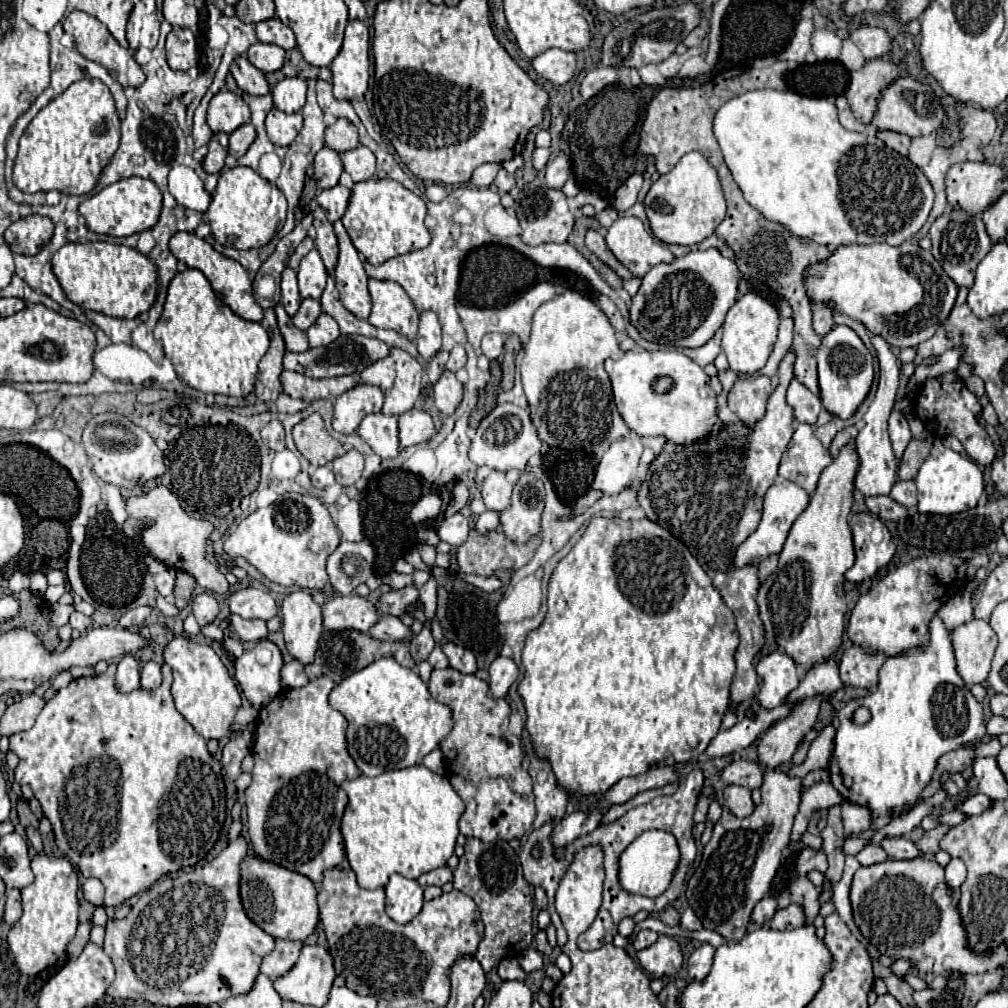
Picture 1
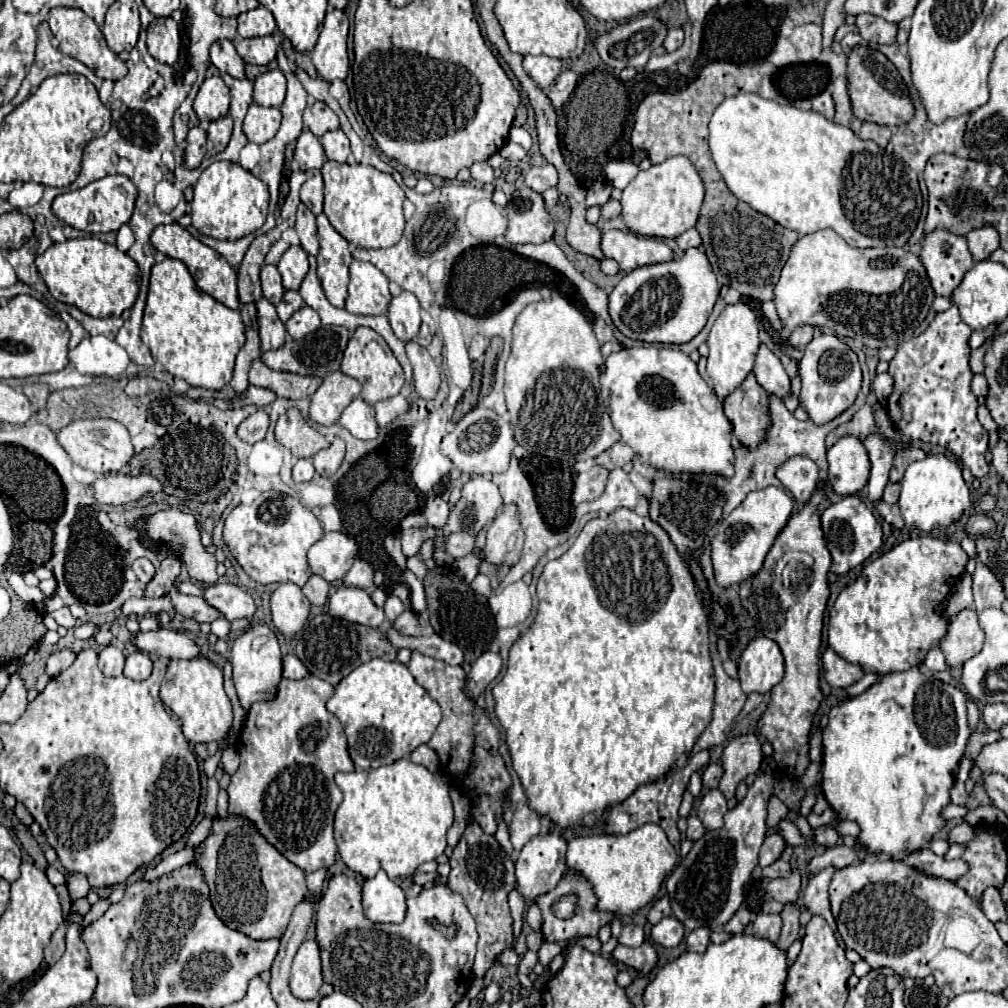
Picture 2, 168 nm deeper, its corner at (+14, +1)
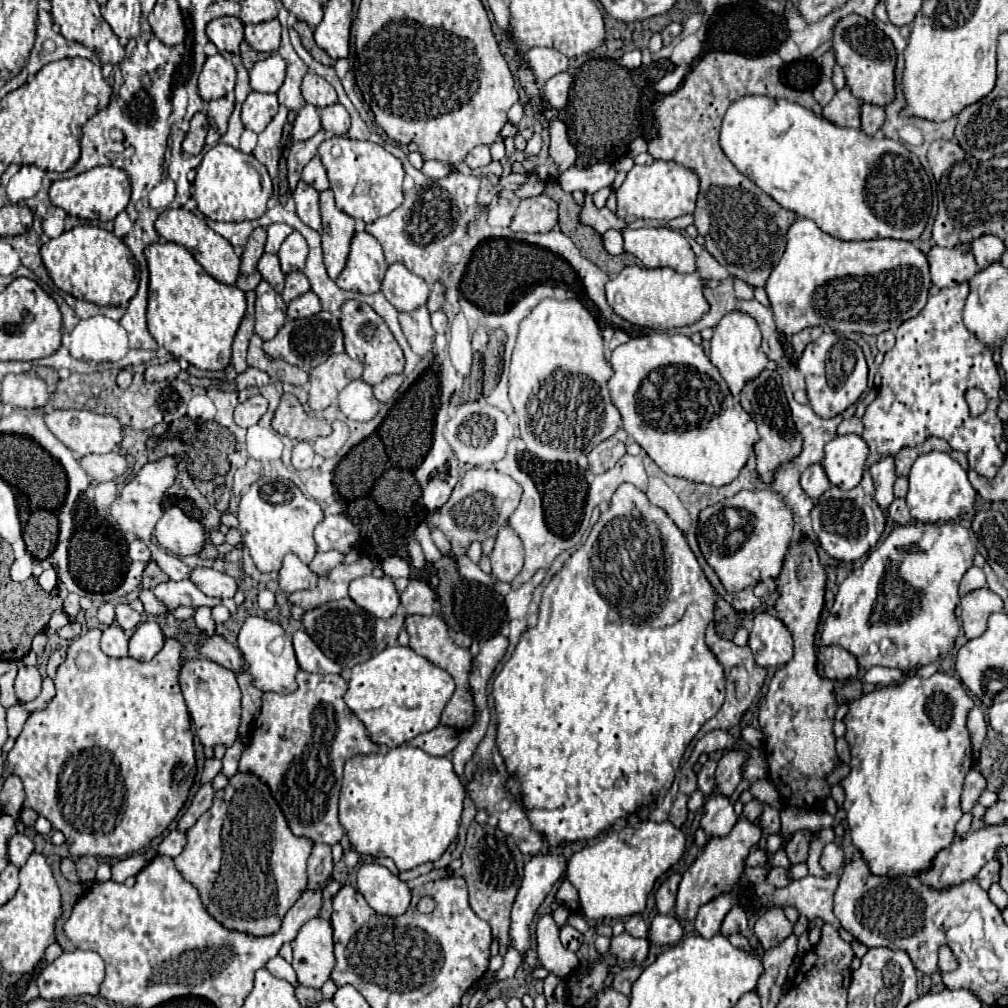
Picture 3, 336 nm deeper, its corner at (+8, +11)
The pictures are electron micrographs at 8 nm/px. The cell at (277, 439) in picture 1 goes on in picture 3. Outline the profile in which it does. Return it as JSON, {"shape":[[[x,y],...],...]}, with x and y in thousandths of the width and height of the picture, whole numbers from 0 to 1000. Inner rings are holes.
{"shape":[[[254,392],[254,394],[244,396],[242,400],[238,400],[232,406],[232,418],[236,424],[246,426],[246,424],[254,422],[264,408],[266,408],[266,398],[260,392]]]}

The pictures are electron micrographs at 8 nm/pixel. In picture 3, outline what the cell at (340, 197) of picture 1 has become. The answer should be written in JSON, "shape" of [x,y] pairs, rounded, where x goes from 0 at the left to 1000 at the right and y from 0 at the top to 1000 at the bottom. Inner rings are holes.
{"shape":[[[315,154],[302,166],[300,170],[300,180],[304,180],[306,184],[310,184],[313,189],[323,189],[327,186],[325,176],[323,176],[323,168],[319,164],[319,160],[315,158]]]}

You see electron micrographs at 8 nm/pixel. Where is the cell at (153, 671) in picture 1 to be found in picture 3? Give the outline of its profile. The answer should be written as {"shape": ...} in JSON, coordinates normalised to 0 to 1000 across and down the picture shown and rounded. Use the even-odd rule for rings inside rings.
{"shape":[[[139,618],[129,634],[129,652],[135,656],[151,656],[151,652],[161,644],[163,630],[157,618]]]}

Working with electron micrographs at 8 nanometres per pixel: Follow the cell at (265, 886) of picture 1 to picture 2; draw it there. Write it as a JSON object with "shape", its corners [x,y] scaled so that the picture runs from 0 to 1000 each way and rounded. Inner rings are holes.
{"shape":[[[212,811],[208,828],[194,840],[190,858],[202,864],[208,880],[208,894],[214,908],[248,932],[280,930],[292,900],[304,888],[304,868],[290,858],[272,838],[266,838],[258,824],[244,811]],[[220,842],[220,856],[216,854]]]}

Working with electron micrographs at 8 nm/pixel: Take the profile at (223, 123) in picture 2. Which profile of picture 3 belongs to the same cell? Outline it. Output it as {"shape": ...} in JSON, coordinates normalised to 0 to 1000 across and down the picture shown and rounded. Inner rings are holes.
{"shape":[[[220,96],[220,98],[214,98],[214,100],[208,100],[204,104],[204,112],[206,112],[206,120],[208,124],[218,132],[222,134],[224,128],[226,128],[226,118],[232,110],[232,98],[230,96]]]}

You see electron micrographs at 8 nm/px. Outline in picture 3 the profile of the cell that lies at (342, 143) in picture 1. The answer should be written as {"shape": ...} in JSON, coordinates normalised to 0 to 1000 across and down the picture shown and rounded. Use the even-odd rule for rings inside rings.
{"shape":[[[306,72],[302,76],[300,94],[302,94],[304,102],[308,102],[308,104],[312,104],[315,108],[327,106],[327,104],[331,104],[335,100],[331,86],[327,82],[323,82],[323,78],[319,78],[317,74],[312,74],[312,72]]]}

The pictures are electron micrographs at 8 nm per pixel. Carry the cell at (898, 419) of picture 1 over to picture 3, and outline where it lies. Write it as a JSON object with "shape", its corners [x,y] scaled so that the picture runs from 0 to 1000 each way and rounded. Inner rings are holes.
{"shape":[[[877,453],[873,457],[869,457],[867,461],[863,461],[863,471],[867,475],[867,483],[869,483],[869,499],[879,505],[885,497],[887,497],[887,477],[889,477],[889,469],[887,469],[887,453]]]}

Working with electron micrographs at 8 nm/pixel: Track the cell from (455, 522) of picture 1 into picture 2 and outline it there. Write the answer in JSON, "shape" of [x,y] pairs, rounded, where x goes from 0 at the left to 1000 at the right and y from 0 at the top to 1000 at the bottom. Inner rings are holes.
{"shape":[[[429,493],[421,505],[421,513],[433,525],[440,523],[440,519],[444,517],[444,509],[446,509],[446,501],[438,493]]]}

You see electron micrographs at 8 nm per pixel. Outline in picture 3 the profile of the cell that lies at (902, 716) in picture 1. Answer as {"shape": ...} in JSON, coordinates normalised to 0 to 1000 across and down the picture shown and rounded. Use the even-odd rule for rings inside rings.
{"shape":[[[933,666],[921,674],[906,671],[893,676],[893,678],[887,678],[887,680],[871,682],[865,688],[855,689],[853,693],[843,697],[843,705],[837,711],[837,719],[839,719],[837,731],[841,735],[845,753],[843,753],[843,767],[841,767],[841,771],[837,771],[833,775],[833,779],[835,779],[837,789],[839,789],[837,805],[841,809],[841,820],[845,826],[845,834],[855,844],[857,852],[863,856],[863,864],[867,864],[867,868],[911,868],[913,864],[923,860],[923,852],[927,852],[927,848],[931,844],[938,842],[946,834],[946,820],[954,811],[954,803],[952,803],[954,777],[956,777],[956,769],[964,761],[964,737],[962,737],[960,721],[958,721],[958,711],[960,711],[964,701],[966,701],[966,693],[958,686],[958,682],[952,678],[952,674]]]}

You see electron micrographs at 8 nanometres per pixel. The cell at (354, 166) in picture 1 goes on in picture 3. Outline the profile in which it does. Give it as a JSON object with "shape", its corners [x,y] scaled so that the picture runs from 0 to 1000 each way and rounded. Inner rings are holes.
{"shape":[[[337,102],[321,106],[317,112],[319,112],[319,126],[321,126],[321,130],[325,130],[329,134],[343,134],[345,132],[345,128],[347,128],[347,114]]]}

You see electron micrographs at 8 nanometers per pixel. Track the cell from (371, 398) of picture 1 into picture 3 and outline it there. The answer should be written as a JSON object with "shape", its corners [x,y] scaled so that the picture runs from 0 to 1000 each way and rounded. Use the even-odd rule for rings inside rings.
{"shape":[[[343,350],[327,352],[323,360],[308,368],[308,404],[319,408],[335,398],[335,390],[351,376],[359,374],[359,360],[347,356]]]}

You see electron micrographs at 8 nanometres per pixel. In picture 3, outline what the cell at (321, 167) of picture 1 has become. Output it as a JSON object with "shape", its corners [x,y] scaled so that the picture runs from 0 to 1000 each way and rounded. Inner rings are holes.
{"shape":[[[302,104],[292,120],[292,128],[290,128],[290,138],[292,140],[304,140],[308,136],[312,136],[315,130],[319,128],[317,124],[317,112],[312,104]]]}

